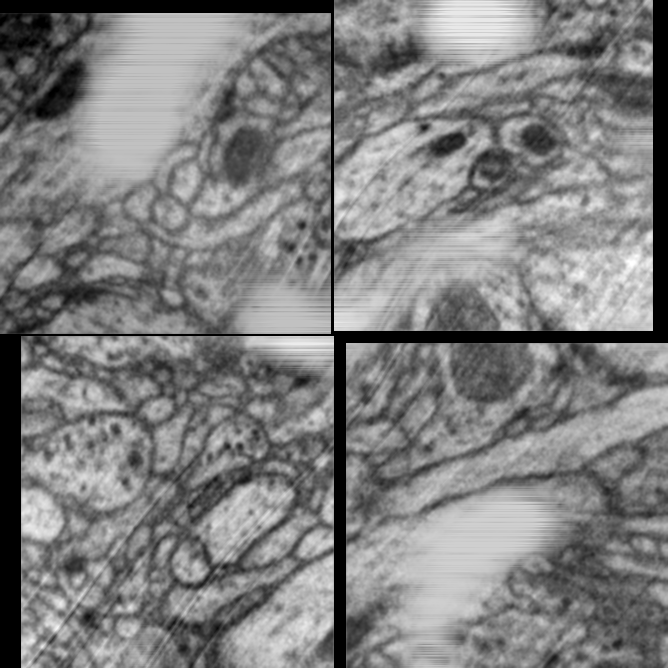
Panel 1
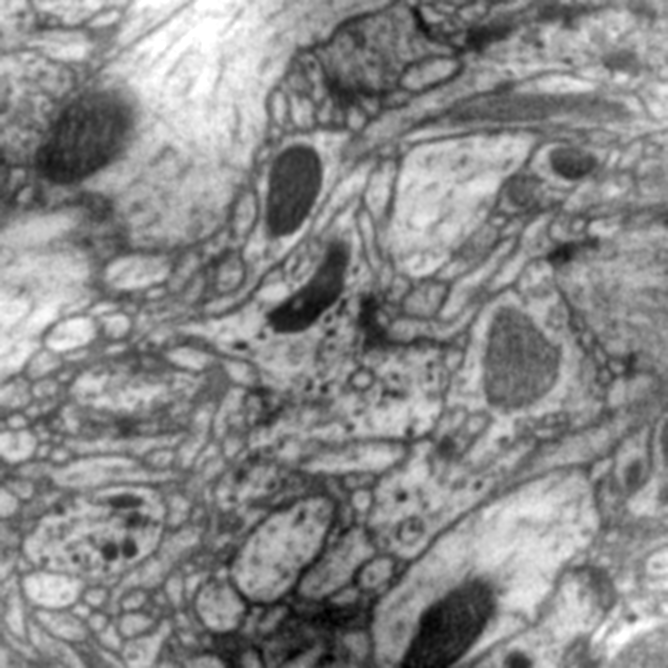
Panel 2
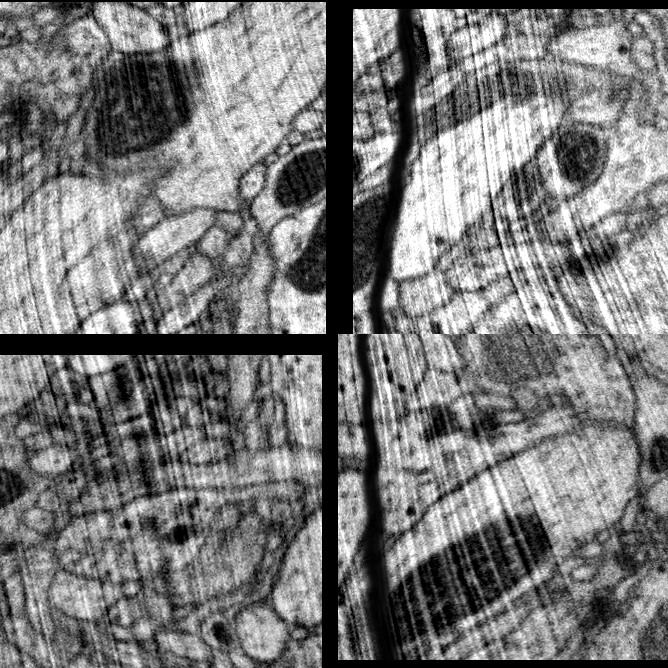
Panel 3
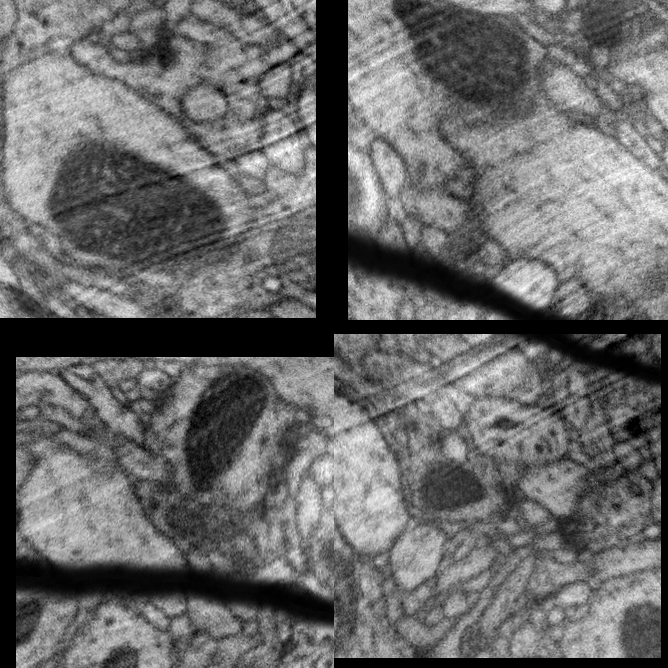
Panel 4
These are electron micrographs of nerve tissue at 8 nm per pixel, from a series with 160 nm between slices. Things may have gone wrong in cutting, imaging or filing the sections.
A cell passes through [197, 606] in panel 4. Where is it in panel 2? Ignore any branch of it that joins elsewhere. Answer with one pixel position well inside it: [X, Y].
[424, 299]

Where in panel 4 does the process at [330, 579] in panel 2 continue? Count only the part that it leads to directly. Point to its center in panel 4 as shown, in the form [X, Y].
[281, 142]

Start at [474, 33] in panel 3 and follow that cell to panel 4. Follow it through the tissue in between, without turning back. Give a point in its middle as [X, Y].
[84, 381]

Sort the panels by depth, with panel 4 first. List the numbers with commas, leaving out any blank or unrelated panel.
4, 3, 2, 1

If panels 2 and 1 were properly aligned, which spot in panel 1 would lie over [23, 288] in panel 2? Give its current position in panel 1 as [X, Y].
[1, 222]

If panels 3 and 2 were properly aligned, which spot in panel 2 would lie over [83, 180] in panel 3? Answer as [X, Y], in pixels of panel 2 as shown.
[60, 192]

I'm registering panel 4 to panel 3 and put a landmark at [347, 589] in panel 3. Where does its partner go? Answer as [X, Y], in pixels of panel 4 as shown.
[348, 554]

